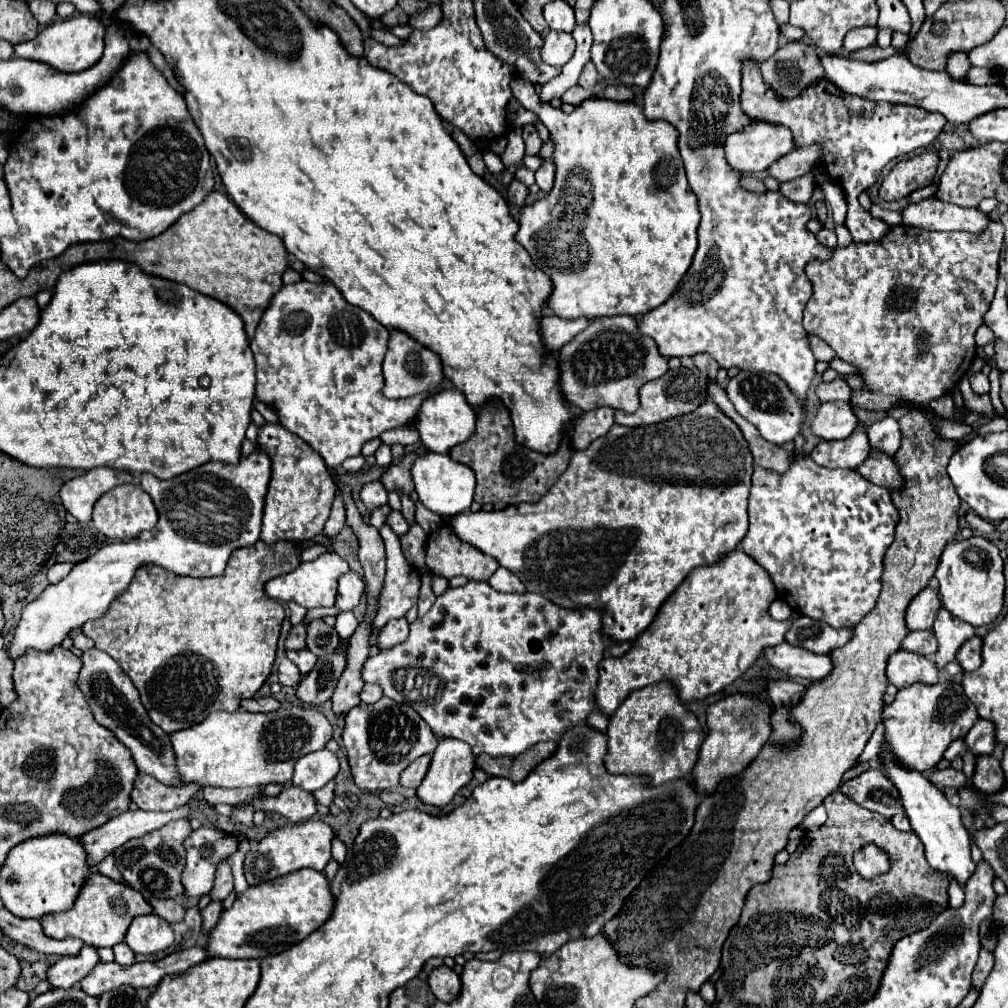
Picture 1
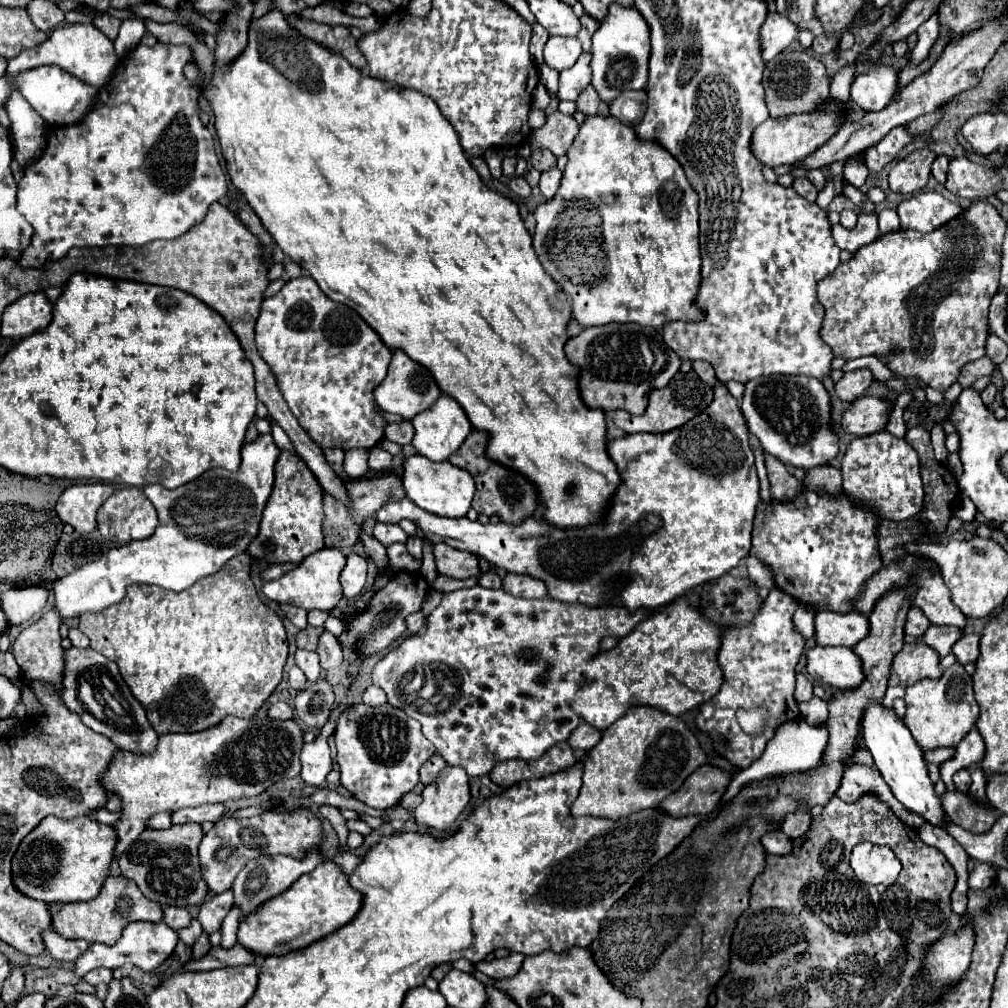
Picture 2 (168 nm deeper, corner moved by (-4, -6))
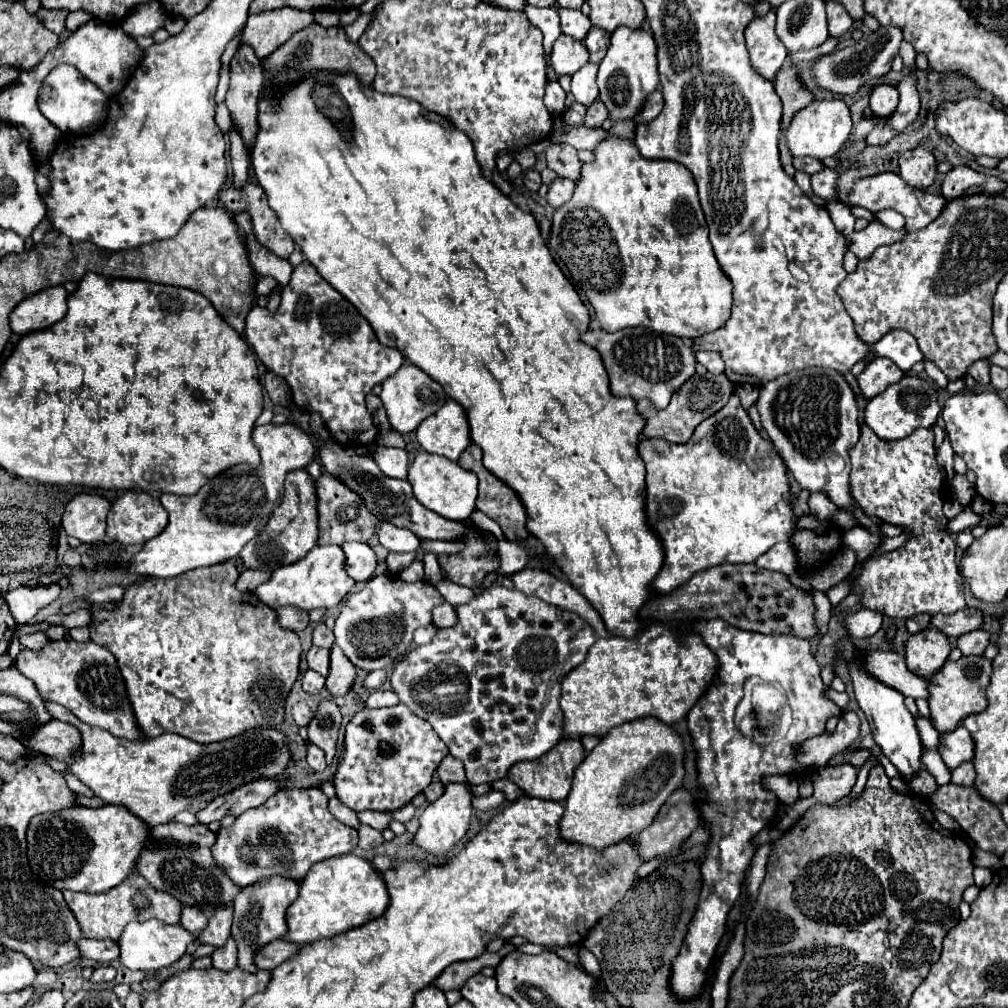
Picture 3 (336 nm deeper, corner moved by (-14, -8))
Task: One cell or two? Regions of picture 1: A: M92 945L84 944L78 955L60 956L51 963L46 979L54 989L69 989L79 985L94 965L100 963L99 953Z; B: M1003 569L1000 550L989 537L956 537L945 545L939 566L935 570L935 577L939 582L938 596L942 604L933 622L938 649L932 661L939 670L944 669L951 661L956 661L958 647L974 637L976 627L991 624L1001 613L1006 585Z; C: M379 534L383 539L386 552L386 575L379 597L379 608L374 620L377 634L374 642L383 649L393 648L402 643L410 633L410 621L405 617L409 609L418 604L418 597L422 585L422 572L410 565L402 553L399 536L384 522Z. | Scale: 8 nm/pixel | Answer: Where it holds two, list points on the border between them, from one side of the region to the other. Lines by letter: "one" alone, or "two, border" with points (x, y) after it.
A: one
B: two, border (942, 603), (953, 615), (968, 622), (974, 628)
C: two, border (404, 617), (392, 618), (377, 631)

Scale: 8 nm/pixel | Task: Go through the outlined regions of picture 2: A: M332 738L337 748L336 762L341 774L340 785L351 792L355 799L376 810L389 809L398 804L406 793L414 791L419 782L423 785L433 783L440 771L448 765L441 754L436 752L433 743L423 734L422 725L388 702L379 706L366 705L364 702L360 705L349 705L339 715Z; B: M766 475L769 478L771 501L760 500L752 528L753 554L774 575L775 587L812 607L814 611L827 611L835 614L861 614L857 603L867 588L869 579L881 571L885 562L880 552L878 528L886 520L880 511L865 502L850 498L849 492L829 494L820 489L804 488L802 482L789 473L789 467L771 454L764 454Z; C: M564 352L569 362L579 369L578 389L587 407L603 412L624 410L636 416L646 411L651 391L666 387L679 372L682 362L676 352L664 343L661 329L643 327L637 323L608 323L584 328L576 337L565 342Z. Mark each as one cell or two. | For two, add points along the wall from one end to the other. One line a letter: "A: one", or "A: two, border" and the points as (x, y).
A: two, border (436, 752), (419, 768), (418, 779), (420, 781)
B: two, border (803, 487), (792, 498), (784, 501), (772, 499)
C: one

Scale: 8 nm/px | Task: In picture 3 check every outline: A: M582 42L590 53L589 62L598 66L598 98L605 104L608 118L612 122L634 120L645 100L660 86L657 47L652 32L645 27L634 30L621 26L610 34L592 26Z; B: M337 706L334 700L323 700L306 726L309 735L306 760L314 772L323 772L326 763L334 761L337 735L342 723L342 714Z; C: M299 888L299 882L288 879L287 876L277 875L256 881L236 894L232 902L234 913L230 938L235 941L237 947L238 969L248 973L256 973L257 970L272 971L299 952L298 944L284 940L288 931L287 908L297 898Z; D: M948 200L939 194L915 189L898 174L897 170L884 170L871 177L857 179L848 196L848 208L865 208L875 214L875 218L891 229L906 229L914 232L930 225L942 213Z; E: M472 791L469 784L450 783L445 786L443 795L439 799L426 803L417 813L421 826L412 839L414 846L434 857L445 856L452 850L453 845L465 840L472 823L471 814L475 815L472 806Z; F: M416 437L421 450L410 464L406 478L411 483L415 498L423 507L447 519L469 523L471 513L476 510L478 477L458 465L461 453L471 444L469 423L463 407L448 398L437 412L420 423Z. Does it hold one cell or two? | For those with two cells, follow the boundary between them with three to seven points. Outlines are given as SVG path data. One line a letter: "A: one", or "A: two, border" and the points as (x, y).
A: two, border (611, 34), (605, 54), (598, 66)
B: two, border (308, 743), (314, 743), (324, 753), (326, 762)
C: two, border (283, 938), (267, 942), (254, 955), (253, 961), (258, 969)
D: two, border (876, 214), (884, 208), (894, 209), (903, 217), (904, 228)
E: one
F: two, border (420, 450), (440, 454), (457, 462)

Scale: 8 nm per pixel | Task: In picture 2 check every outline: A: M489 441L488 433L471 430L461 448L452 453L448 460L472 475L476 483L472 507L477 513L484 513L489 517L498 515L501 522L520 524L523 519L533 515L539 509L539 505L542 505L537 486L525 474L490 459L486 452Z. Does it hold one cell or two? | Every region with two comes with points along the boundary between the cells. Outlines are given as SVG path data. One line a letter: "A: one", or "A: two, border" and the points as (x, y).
A: one

